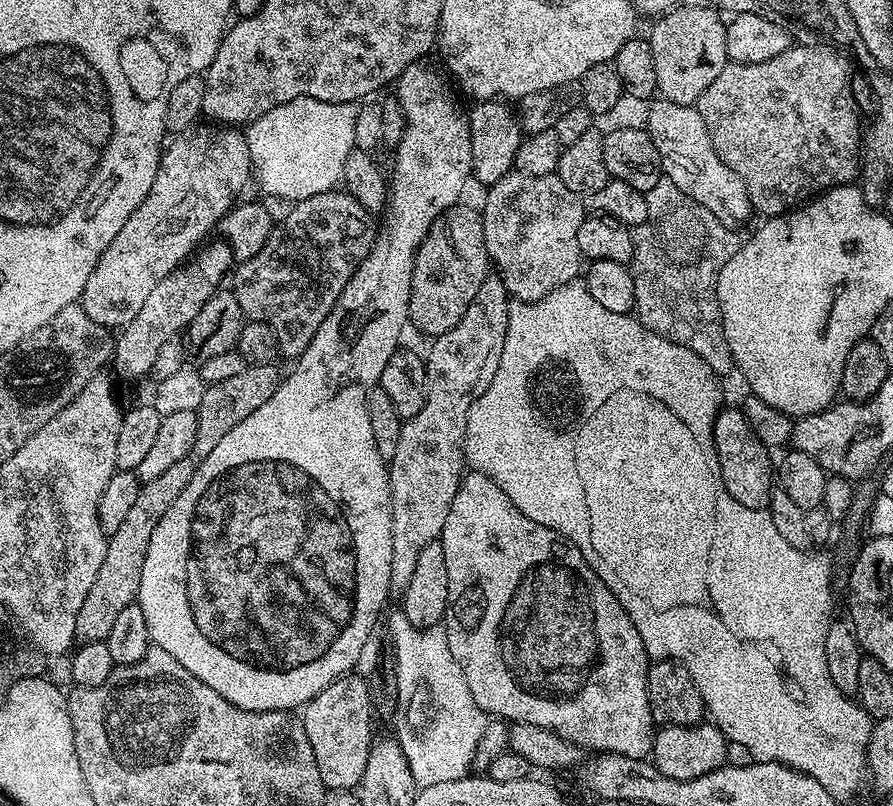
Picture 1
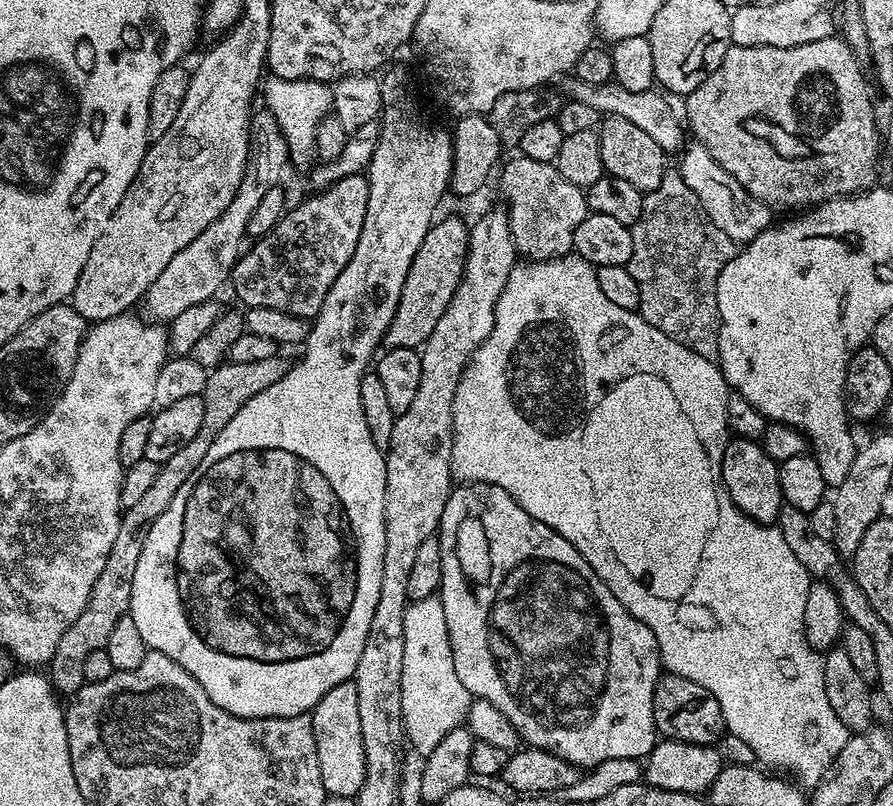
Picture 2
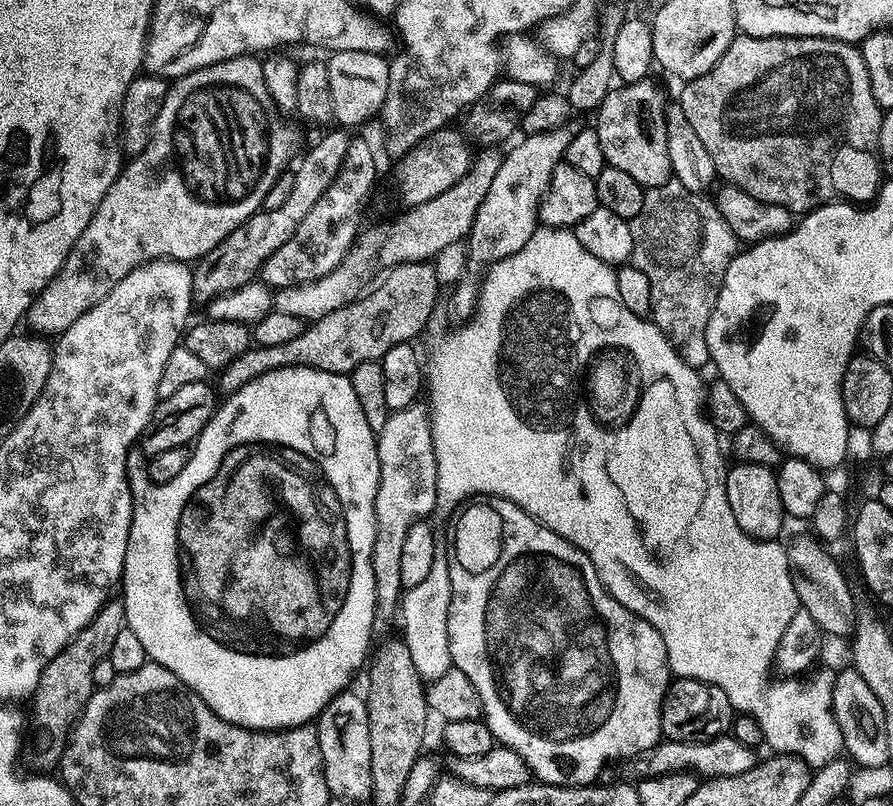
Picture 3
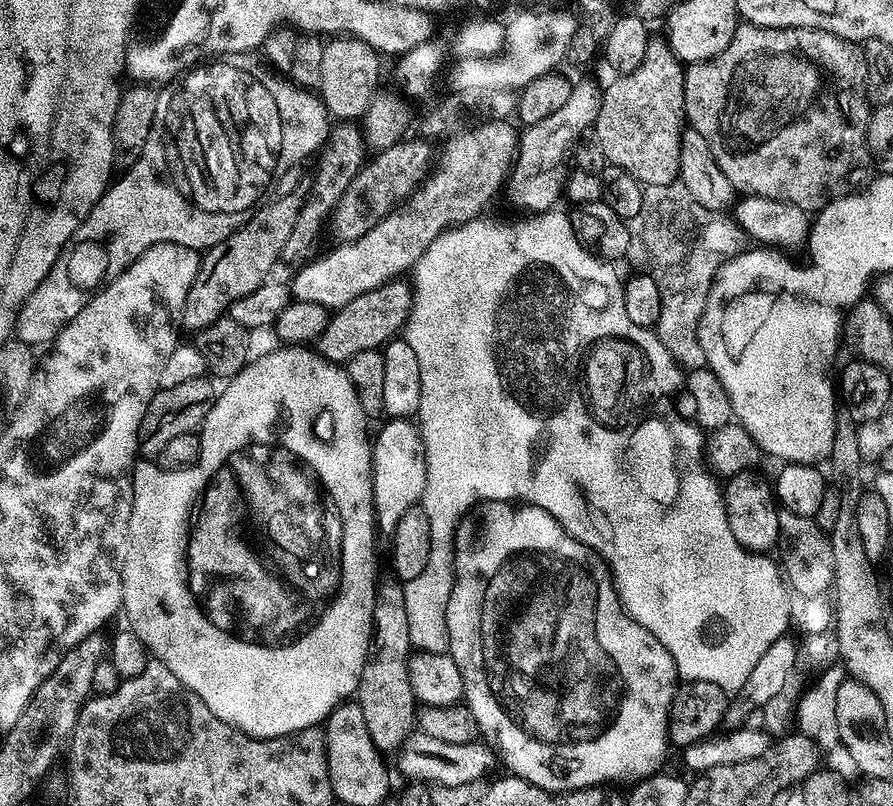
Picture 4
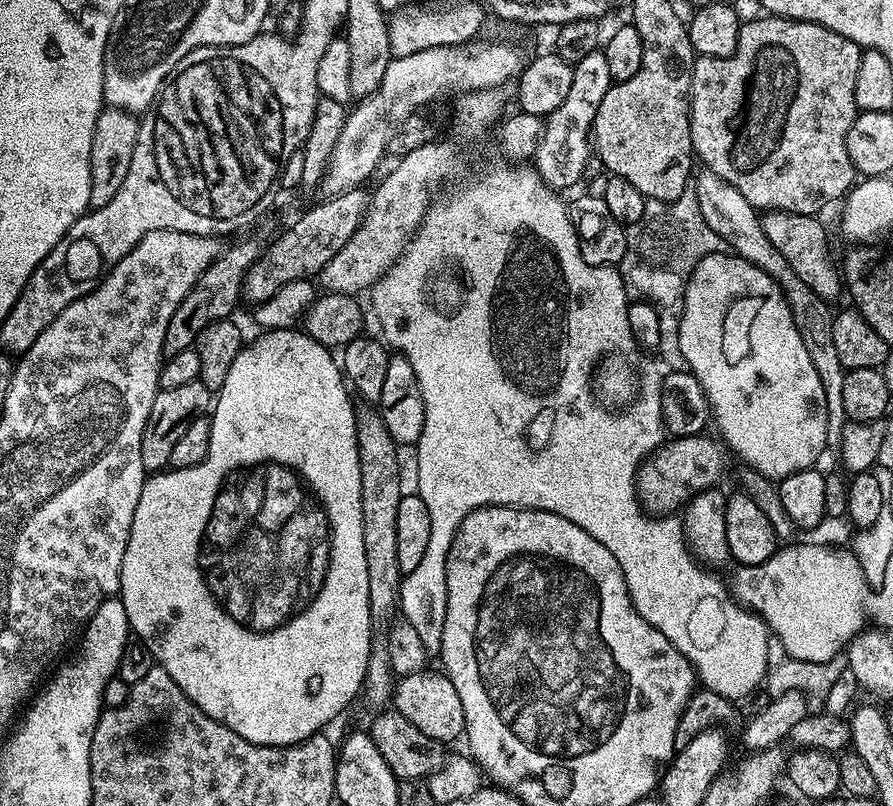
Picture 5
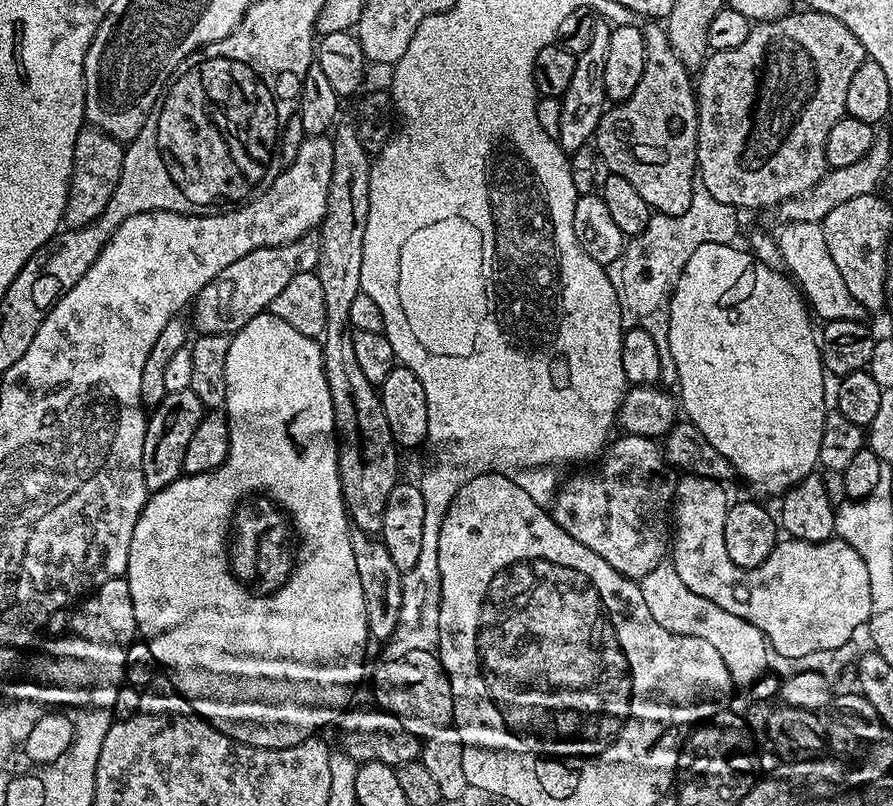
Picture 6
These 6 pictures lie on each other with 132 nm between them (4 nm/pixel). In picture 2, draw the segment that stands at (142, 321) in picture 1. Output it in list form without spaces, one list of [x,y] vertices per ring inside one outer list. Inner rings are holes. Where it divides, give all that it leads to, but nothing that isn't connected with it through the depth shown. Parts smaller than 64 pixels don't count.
[[[275,127],[260,128],[250,136],[250,163],[244,169],[238,190],[230,202],[230,206],[190,246],[178,250],[174,258],[166,265],[166,270],[158,274],[158,278],[148,287],[146,303],[148,308],[157,316],[160,322],[169,322],[178,317],[182,310],[189,309],[200,302],[213,299],[215,293],[223,284],[229,283],[236,261],[242,255],[240,243],[246,240],[250,214],[262,202],[262,194],[266,190],[277,187],[281,183],[280,175],[284,172],[284,163],[290,158],[290,151],[283,139],[278,135]]]

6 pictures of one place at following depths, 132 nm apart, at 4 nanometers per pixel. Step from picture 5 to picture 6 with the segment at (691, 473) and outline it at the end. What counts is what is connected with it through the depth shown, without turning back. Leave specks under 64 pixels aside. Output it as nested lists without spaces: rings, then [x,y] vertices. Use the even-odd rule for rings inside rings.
[[[627,434],[621,437],[621,440],[613,439],[599,457],[600,472],[576,470],[571,473],[573,476],[569,480],[567,477],[561,483],[550,505],[550,511],[558,526],[562,526],[562,530],[566,530],[570,538],[582,542],[582,546],[606,558],[606,562],[610,562],[610,566],[614,566],[618,574],[639,582],[646,574],[650,574],[650,570],[665,563],[669,555],[670,509],[673,507],[676,495],[677,477],[661,445],[653,437]]]

